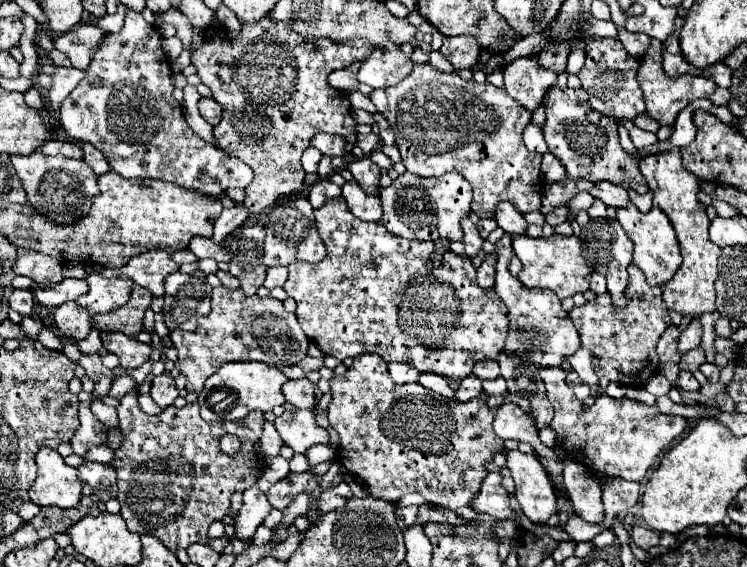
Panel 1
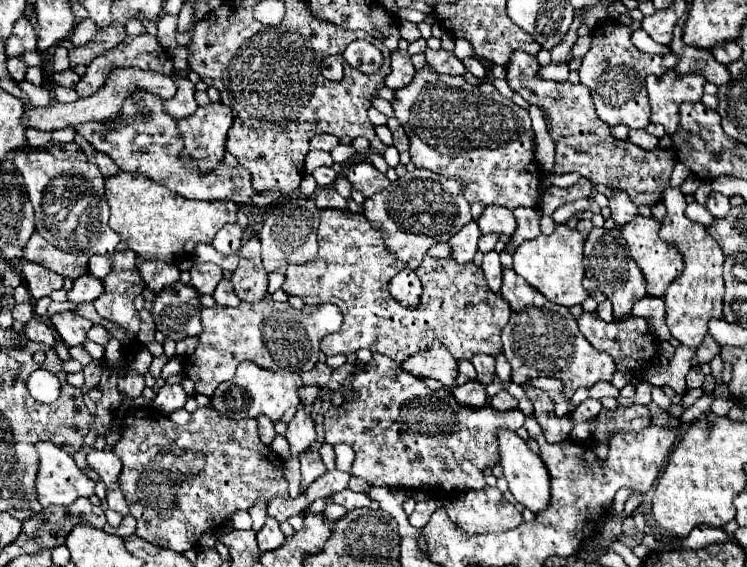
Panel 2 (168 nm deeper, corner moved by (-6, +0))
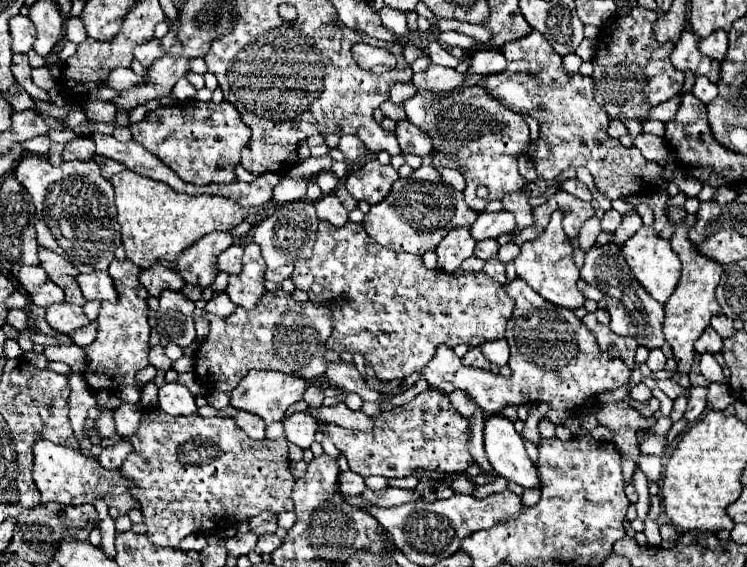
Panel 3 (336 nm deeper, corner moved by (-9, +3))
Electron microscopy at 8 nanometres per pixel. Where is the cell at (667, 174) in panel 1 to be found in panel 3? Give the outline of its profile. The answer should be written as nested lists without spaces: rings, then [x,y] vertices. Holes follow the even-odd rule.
[[[670,206],[670,210],[668,210],[668,222],[674,226],[674,234],[670,238],[670,244],[682,262],[682,276],[680,276],[680,282],[678,282],[674,294],[664,304],[664,312],[666,312],[664,336],[666,336],[666,342],[672,346],[677,371],[688,374],[694,362],[696,340],[700,338],[704,328],[710,324],[710,318],[722,314],[722,308],[714,298],[714,290],[716,290],[720,276],[722,276],[722,266],[716,260],[706,260],[706,256],[698,252],[698,248],[694,246],[694,242],[686,234],[688,232],[686,216],[688,216],[688,212],[684,208]]]

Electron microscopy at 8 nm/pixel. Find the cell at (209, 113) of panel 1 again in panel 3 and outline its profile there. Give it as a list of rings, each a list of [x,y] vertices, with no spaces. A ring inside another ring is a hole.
[[[180,102],[152,110],[142,122],[132,124],[132,138],[156,154],[182,180],[192,184],[230,182],[236,178],[234,166],[240,160],[240,150],[250,140],[250,128],[240,120],[238,110],[230,102]]]

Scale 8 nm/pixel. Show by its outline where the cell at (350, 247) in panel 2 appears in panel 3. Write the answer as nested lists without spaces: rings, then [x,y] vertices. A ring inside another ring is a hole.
[[[326,220],[320,222],[314,254],[306,262],[294,264],[294,272],[290,280],[296,288],[310,294],[310,300],[336,300],[334,308],[334,332],[326,342],[328,350],[360,350],[368,362],[372,362],[374,374],[382,382],[390,382],[396,378],[406,378],[414,372],[422,372],[424,364],[432,358],[434,348],[438,344],[446,344],[450,348],[458,344],[480,346],[490,340],[504,338],[506,322],[512,316],[514,300],[506,294],[504,286],[494,284],[484,272],[464,272],[454,276],[442,270],[428,270],[424,266],[422,256],[416,254],[398,254],[382,248],[362,228],[362,224],[346,224],[342,228],[330,226]],[[312,286],[322,286],[322,292],[314,292]],[[430,314],[430,316],[428,316]]]

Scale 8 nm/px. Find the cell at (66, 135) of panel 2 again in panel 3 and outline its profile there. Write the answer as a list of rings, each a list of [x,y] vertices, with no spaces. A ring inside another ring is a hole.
[[[36,136],[36,138],[28,140],[28,142],[24,142],[24,144],[22,144],[22,148],[24,148],[26,152],[34,152],[34,154],[44,156],[44,154],[48,154],[50,144],[52,144],[50,136]]]

